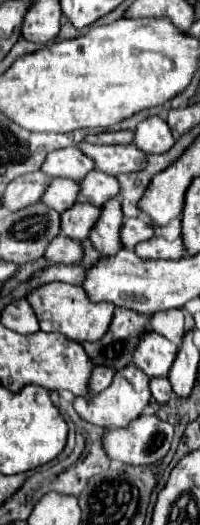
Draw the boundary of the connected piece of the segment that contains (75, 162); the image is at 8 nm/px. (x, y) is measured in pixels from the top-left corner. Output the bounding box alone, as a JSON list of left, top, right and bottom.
[41,146,95,182]

